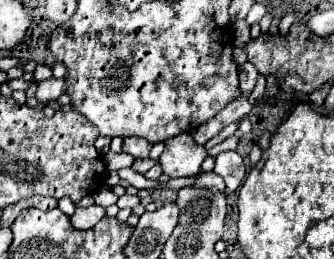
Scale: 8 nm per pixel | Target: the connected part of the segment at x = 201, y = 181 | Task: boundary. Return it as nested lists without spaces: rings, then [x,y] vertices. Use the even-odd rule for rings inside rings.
[[[198,172],[196,176],[192,176],[194,178],[194,188],[208,188],[208,190],[220,190],[220,192],[224,192],[224,180],[218,176],[218,174],[214,174],[214,172]]]

